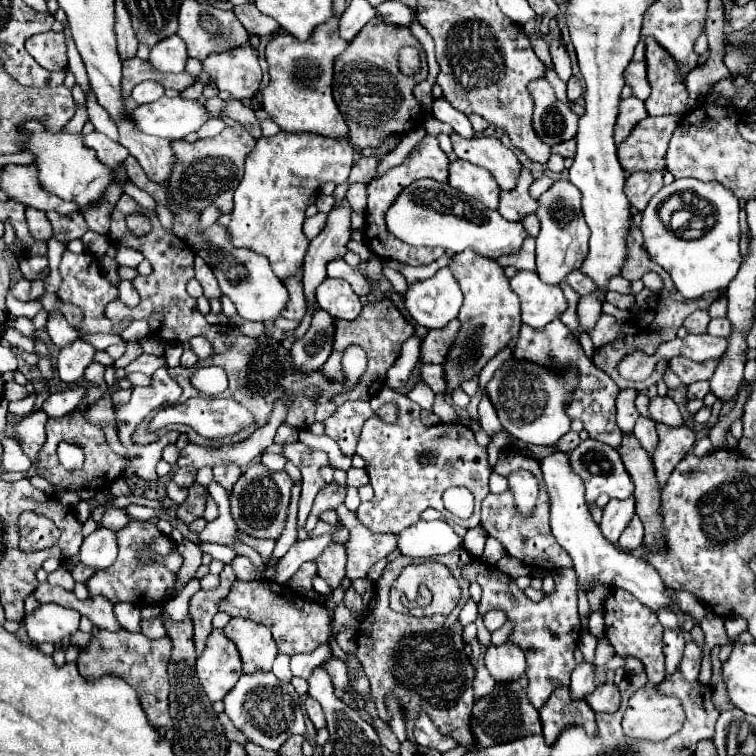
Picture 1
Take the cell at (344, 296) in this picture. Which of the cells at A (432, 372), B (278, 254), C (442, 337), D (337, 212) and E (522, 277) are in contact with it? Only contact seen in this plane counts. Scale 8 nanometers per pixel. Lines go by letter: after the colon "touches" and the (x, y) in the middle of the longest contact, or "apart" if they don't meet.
A: apart
B: apart
C: apart
D: touches (315, 292)
E: apart

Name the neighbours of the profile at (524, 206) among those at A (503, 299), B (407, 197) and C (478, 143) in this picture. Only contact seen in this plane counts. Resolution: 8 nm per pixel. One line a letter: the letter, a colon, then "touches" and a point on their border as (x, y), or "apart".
A: apart
B: touches (505, 218)
C: touches (516, 182)

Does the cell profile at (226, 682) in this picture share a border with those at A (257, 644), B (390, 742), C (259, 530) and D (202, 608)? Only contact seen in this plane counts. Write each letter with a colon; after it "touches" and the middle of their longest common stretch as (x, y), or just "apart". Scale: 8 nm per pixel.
A: touches (237, 648)
B: apart
C: apart
D: touches (205, 642)

